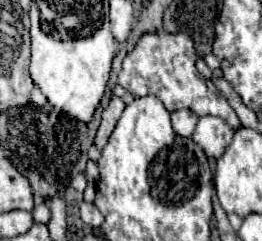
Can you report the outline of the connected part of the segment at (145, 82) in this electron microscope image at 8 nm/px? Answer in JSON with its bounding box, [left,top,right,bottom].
[118,33,242,131]

